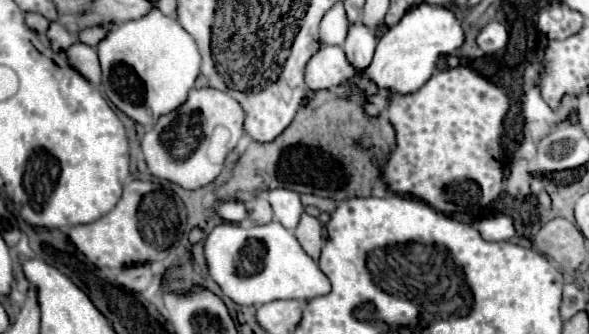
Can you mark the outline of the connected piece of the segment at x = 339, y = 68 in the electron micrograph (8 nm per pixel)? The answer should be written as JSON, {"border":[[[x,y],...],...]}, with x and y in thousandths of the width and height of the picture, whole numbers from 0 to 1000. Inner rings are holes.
{"border":[[[545,138],[518,198],[518,251],[531,275],[569,263],[599,228],[603,204],[589,186],[579,138]]]}

